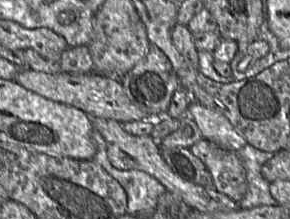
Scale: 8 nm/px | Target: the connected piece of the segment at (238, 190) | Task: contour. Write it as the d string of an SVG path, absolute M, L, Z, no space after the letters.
M200 139L190 150L210 172L213 188L239 203L247 191L247 180L237 151L225 149L207 139Z

